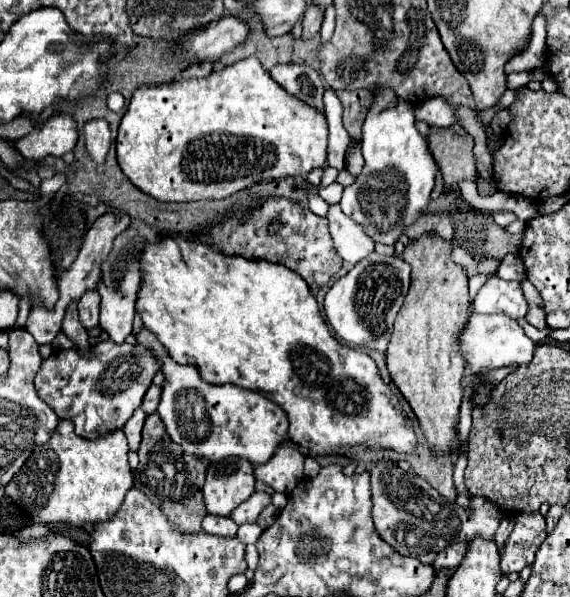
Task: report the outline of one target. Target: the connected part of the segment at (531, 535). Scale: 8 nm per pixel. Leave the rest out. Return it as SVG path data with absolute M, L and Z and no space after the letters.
M521 512L515 518L515 528L503 546L501 570L503 574L521 572L525 566L533 566L535 552L545 540L545 518L537 512Z

